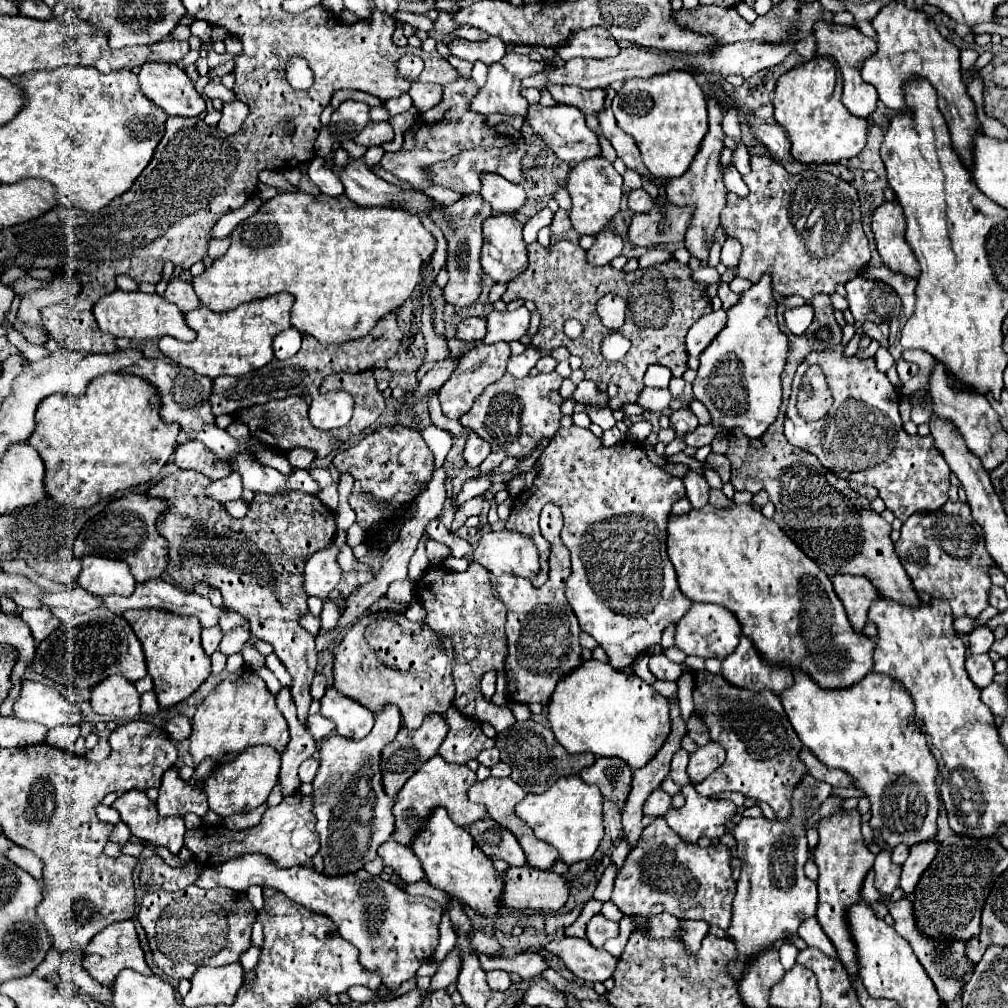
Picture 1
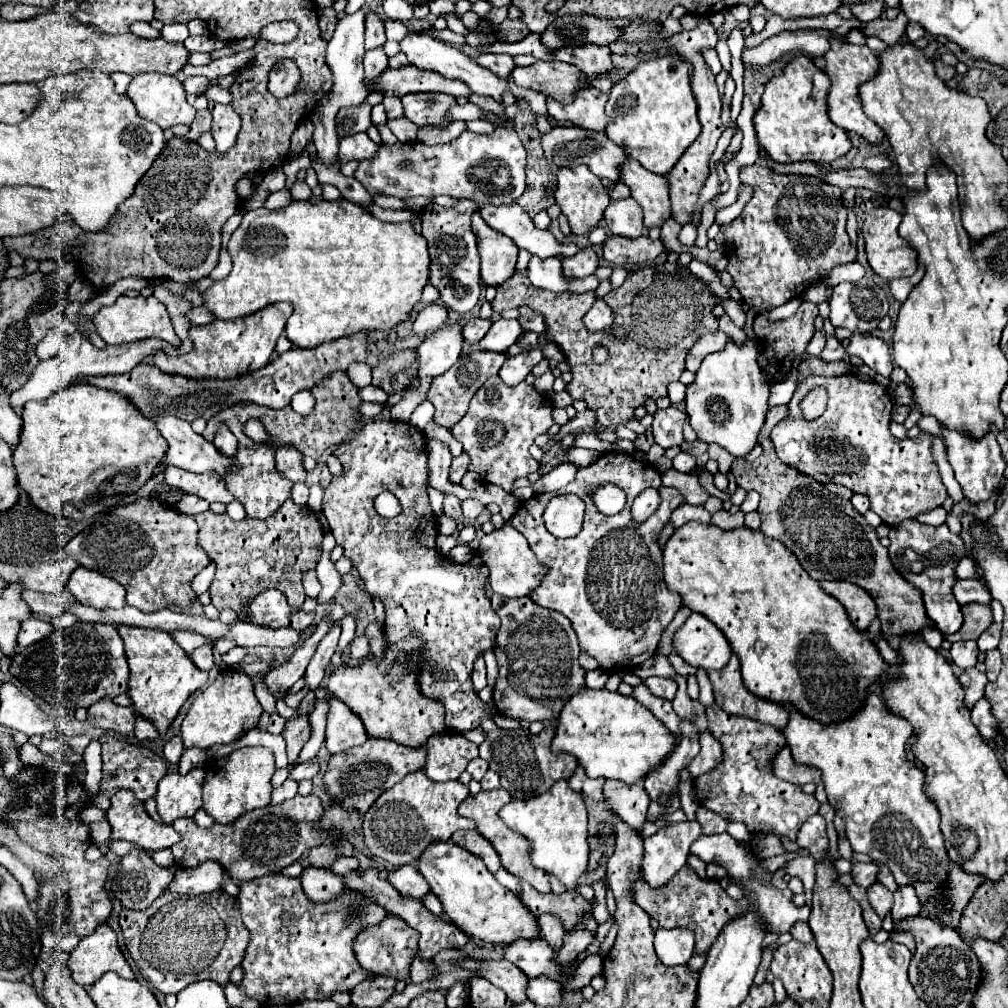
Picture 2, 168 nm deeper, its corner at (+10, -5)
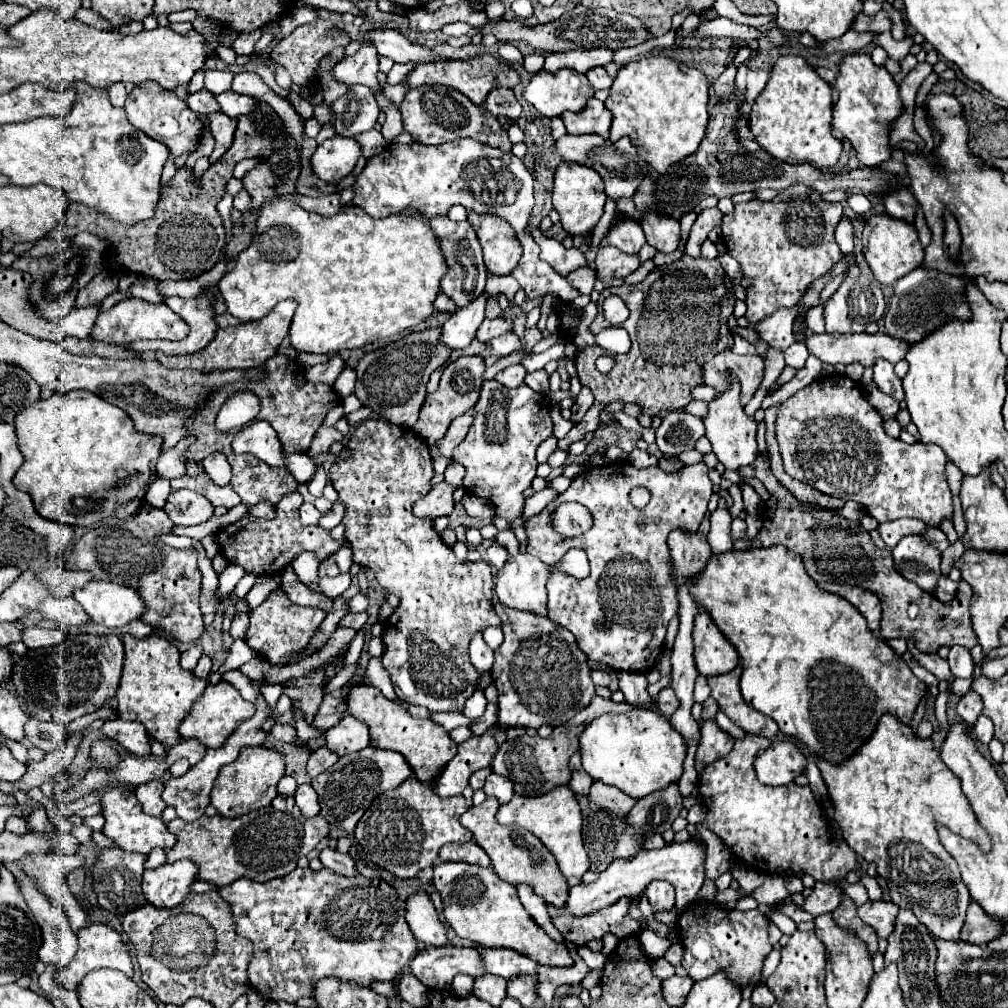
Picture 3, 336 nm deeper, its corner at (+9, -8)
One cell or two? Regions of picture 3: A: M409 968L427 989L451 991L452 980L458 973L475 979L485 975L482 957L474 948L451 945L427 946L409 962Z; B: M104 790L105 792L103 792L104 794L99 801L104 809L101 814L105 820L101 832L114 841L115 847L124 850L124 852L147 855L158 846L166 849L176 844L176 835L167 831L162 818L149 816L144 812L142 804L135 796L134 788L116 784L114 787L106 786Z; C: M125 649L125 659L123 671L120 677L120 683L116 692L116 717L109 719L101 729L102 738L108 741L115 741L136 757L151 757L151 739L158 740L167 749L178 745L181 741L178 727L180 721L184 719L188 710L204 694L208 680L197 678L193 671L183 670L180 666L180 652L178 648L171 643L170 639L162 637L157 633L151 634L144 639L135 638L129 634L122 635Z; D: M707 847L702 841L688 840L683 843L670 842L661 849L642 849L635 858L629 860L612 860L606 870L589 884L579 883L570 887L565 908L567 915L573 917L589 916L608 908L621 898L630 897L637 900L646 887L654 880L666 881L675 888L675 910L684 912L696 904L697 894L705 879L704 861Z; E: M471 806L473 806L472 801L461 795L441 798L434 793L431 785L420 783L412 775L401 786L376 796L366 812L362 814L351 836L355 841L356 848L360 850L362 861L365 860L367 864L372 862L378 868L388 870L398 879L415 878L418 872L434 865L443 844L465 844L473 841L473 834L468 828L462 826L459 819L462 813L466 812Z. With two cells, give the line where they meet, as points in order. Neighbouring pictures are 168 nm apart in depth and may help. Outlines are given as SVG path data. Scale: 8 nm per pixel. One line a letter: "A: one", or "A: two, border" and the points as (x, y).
A: one
B: one
C: two, border (116, 717), (140, 722), (151, 738)
D: one
E: one

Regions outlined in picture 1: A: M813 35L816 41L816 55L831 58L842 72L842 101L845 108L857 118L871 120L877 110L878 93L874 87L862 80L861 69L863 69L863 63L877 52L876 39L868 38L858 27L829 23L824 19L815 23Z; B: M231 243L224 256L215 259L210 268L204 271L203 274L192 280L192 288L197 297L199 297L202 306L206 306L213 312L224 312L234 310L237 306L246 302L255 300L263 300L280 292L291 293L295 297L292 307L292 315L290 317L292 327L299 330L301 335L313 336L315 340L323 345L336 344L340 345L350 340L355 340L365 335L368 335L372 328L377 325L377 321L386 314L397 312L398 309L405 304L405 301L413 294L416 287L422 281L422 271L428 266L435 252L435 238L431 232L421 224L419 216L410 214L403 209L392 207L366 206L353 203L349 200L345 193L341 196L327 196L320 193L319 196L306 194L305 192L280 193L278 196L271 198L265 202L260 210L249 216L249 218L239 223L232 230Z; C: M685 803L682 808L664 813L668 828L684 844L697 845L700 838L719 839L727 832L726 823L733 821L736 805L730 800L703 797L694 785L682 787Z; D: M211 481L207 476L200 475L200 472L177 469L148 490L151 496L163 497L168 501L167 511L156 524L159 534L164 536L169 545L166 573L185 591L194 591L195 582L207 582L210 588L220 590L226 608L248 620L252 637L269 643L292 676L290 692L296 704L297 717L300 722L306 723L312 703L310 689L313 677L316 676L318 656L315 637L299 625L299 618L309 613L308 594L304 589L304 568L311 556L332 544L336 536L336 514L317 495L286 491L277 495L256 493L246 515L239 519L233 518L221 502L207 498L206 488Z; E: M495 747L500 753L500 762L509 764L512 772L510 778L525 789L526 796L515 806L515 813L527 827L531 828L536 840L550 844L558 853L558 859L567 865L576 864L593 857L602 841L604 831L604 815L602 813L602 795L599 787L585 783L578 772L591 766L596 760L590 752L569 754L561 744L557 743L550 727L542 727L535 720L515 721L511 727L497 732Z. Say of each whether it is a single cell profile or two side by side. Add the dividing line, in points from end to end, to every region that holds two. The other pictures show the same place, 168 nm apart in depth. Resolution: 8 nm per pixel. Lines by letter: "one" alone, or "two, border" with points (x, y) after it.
A: one
B: one
C: one
D: one
E: two, border (577, 774), (559, 777), (540, 793), (526, 793)

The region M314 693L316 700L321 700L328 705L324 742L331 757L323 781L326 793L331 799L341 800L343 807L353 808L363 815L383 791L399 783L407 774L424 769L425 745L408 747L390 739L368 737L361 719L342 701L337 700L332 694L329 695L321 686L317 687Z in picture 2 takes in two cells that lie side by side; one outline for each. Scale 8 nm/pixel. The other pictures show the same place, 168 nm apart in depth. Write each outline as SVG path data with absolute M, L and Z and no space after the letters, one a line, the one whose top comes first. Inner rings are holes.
M321 686L317 687L314 693L316 700L321 700L328 705L324 742L329 753L343 753L351 747L363 745L368 735L361 719Z
M368 737L363 745L351 747L343 753L331 754L328 763L323 777L326 793L331 799L341 800L343 807L353 808L363 815L383 791L399 783L407 774L424 769L426 748L425 745L408 747L390 739Z

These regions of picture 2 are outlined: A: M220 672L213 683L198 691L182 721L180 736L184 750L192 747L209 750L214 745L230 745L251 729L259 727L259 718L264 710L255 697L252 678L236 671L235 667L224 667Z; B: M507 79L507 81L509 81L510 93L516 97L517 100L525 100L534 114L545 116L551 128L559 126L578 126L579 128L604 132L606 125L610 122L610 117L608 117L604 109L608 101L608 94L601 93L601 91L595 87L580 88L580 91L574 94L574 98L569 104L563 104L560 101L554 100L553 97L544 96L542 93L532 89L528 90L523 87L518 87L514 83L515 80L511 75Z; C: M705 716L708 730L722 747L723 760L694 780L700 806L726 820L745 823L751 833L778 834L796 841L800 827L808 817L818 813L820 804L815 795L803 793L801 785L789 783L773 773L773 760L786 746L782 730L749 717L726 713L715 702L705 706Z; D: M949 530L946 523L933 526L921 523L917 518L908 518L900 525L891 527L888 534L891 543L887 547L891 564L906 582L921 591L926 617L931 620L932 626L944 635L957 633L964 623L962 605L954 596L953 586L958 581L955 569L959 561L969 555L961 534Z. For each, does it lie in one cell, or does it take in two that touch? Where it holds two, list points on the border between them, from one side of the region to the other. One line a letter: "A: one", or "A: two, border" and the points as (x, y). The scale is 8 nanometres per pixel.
A: one
B: two, border (546, 96), (546, 110), (557, 120), (568, 120), (575, 125)
C: one
D: one

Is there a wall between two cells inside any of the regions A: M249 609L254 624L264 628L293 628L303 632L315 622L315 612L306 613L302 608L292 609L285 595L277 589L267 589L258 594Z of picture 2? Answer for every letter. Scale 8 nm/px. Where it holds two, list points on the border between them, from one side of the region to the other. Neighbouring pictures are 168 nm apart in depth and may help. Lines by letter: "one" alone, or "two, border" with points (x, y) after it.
A: one

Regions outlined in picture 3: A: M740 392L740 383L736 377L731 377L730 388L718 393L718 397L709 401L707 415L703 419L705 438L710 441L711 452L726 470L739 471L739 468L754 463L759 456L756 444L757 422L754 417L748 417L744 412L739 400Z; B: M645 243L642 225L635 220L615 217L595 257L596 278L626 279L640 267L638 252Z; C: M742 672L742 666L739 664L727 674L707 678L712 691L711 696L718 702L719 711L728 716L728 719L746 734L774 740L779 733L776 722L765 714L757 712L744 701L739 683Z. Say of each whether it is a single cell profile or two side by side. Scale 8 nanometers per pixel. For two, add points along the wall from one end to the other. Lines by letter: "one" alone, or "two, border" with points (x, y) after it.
A: one
B: two, border (602, 244), (613, 245), (625, 253), (637, 255)
C: one

